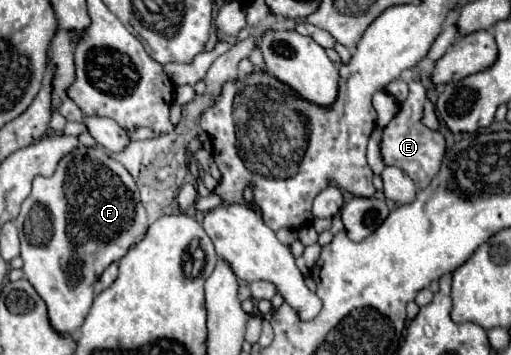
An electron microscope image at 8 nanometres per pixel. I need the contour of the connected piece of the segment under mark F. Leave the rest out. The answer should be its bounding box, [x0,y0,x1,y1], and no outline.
[16,145,148,335]

